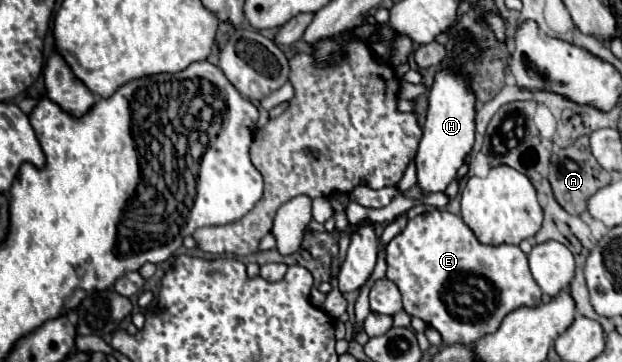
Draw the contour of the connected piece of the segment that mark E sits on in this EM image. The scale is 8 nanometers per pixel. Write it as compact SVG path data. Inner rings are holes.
M433 209L409 219L405 229L389 241L385 253L387 279L399 287L403 309L411 317L419 317L427 325L435 327L441 333L445 345L475 343L481 337L497 331L509 311L521 305L535 307L541 303L541 289L531 277L527 255L517 245L481 245L459 215L443 209Z

